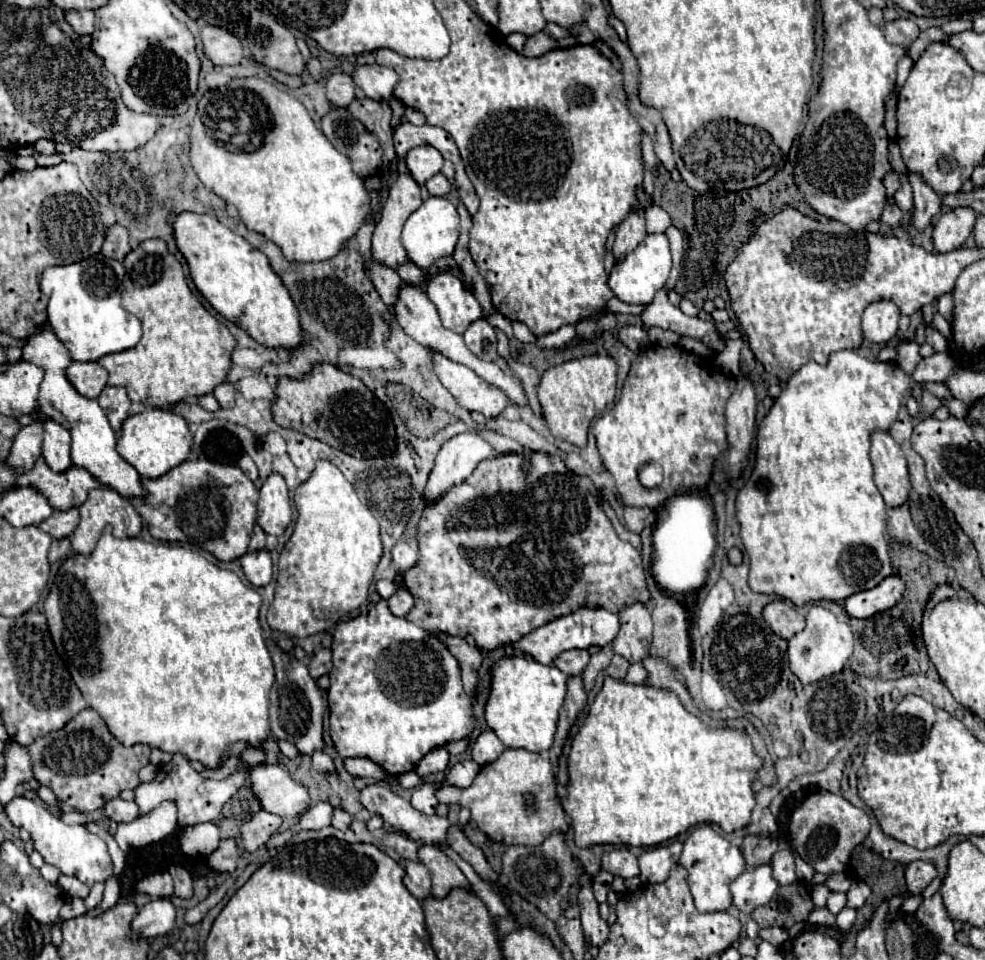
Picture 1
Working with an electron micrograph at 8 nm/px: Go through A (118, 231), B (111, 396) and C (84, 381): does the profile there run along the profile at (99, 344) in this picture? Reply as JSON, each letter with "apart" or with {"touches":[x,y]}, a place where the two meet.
{"A":{"touches":[110,257]},"B":"apart","C":{"touches":[86,361]}}

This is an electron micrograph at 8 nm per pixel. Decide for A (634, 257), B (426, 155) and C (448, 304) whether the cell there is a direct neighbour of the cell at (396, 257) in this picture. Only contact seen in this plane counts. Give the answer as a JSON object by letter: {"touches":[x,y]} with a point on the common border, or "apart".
{"A":"apart","B":{"touches":[414,178]},"C":"apart"}

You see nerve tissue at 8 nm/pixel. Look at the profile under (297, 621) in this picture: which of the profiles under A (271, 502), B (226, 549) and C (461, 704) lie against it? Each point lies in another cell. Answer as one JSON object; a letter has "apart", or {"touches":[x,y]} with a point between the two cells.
{"A":{"touches":[293,505]},"B":"apart","C":{"touches":[337,623]}}

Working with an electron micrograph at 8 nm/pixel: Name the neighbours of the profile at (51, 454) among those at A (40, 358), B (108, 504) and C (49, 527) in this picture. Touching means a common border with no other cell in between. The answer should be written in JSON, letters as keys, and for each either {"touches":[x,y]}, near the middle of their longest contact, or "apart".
{"A":{"touches":[64,428]},"B":"apart","C":"apart"}

